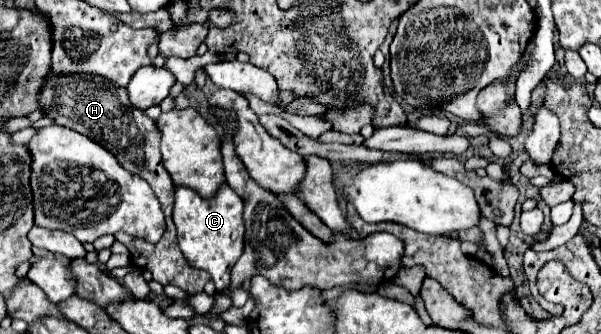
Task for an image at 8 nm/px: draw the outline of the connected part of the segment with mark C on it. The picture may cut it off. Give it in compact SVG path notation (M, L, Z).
M226 184L210 200L202 200L190 188L176 188L174 224L178 230L178 246L192 268L204 270L212 276L216 290L230 286L230 270L244 252L242 206L242 198Z

